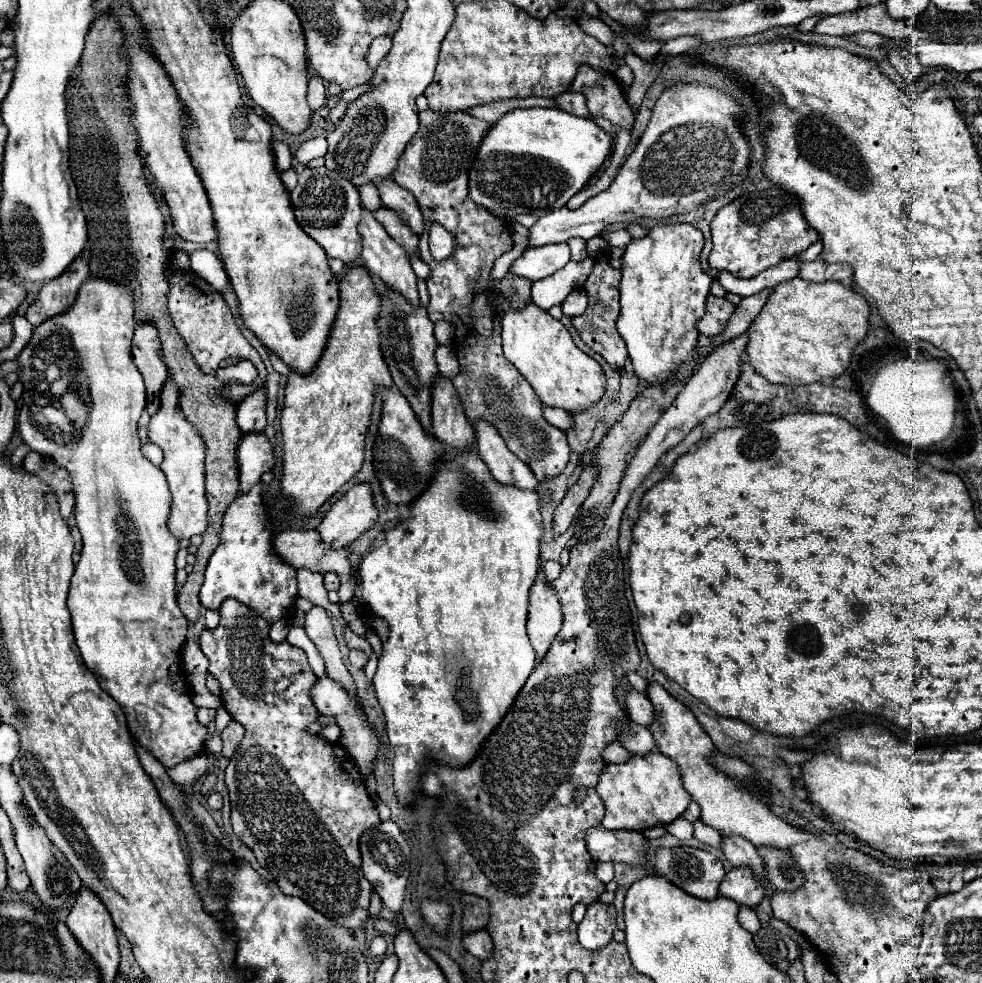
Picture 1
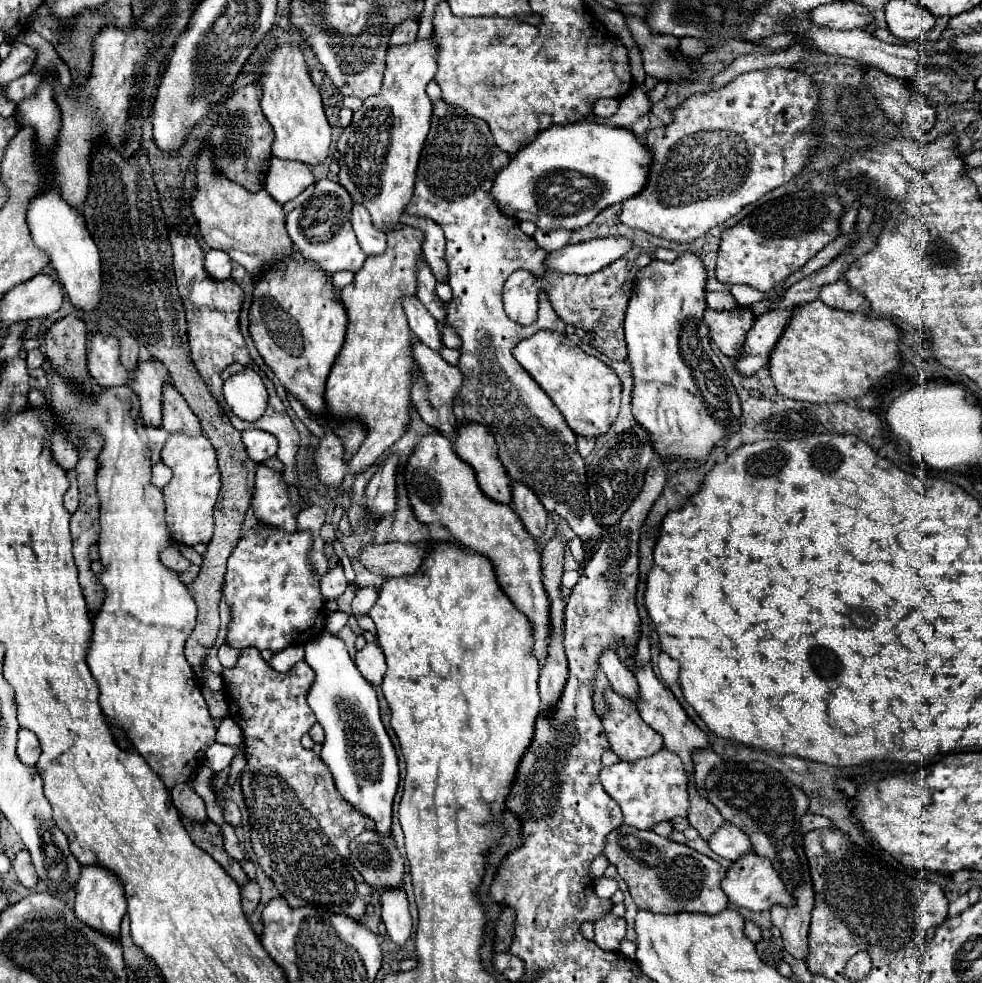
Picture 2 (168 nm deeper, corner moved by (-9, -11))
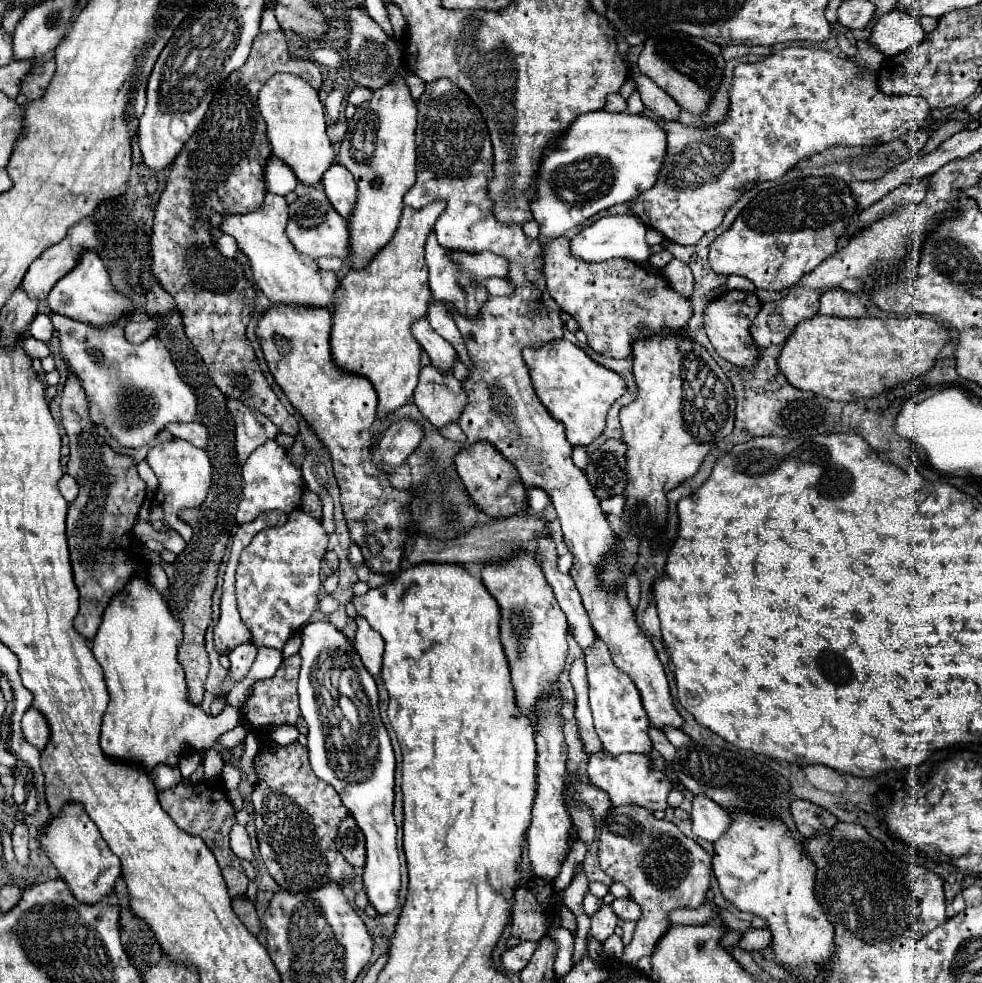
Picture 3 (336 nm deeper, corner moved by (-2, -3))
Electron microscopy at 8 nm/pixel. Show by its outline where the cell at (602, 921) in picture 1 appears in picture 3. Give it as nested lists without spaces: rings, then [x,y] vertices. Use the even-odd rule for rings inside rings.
[[[601,907],[593,917],[591,917],[591,935],[603,943],[607,937],[613,935],[613,929],[617,927],[617,915],[613,913],[611,907]]]

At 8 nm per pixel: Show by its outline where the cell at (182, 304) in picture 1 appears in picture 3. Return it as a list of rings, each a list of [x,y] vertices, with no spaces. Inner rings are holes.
[[[281,31],[259,33],[245,65],[223,81],[223,93],[215,93],[203,123],[173,161],[167,187],[155,209],[151,245],[153,273],[165,291],[173,295],[183,317],[185,335],[203,357],[213,383],[223,395],[239,399],[249,409],[269,417],[281,433],[297,437],[299,427],[295,417],[283,407],[265,381],[249,339],[245,337],[245,327],[253,311],[255,287],[245,279],[237,261],[227,261],[215,251],[207,223],[207,211],[211,209],[219,213],[253,211],[263,203],[263,167],[271,155],[271,145],[265,135],[265,121],[257,109],[257,93],[277,71],[295,73],[315,89],[321,89],[319,67],[313,61],[289,57]],[[239,373],[251,379],[249,395],[235,389],[233,377]]]

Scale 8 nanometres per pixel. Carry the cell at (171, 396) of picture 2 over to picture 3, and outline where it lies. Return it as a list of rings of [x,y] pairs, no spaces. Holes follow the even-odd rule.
[[[195,421],[193,423],[171,423],[167,427],[167,431],[173,437],[179,437],[179,439],[193,443],[195,447],[201,447],[201,449],[207,447],[207,431],[201,423],[195,423]]]

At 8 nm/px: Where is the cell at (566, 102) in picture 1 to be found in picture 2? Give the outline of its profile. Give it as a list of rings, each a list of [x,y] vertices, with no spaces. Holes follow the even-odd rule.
[[[600,99],[594,105],[594,115],[602,117],[602,119],[608,119],[618,111],[618,105],[620,105],[618,99]]]

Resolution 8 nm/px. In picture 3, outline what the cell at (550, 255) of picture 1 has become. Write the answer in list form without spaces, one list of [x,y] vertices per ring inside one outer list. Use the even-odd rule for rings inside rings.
[[[613,215],[613,217],[603,217],[595,221],[593,225],[585,227],[581,233],[577,233],[569,243],[571,243],[571,255],[575,259],[587,261],[587,263],[601,263],[605,259],[613,257],[623,257],[635,263],[643,263],[649,259],[649,245],[645,243],[645,231],[647,227],[633,215]]]

